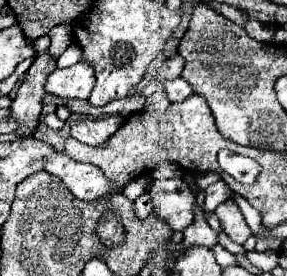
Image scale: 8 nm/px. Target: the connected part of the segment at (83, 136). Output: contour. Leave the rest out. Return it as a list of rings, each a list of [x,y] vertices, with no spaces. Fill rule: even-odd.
[[[118,114],[108,118],[78,118],[70,126],[70,136],[82,144],[100,146],[120,128],[120,124],[122,118]]]

